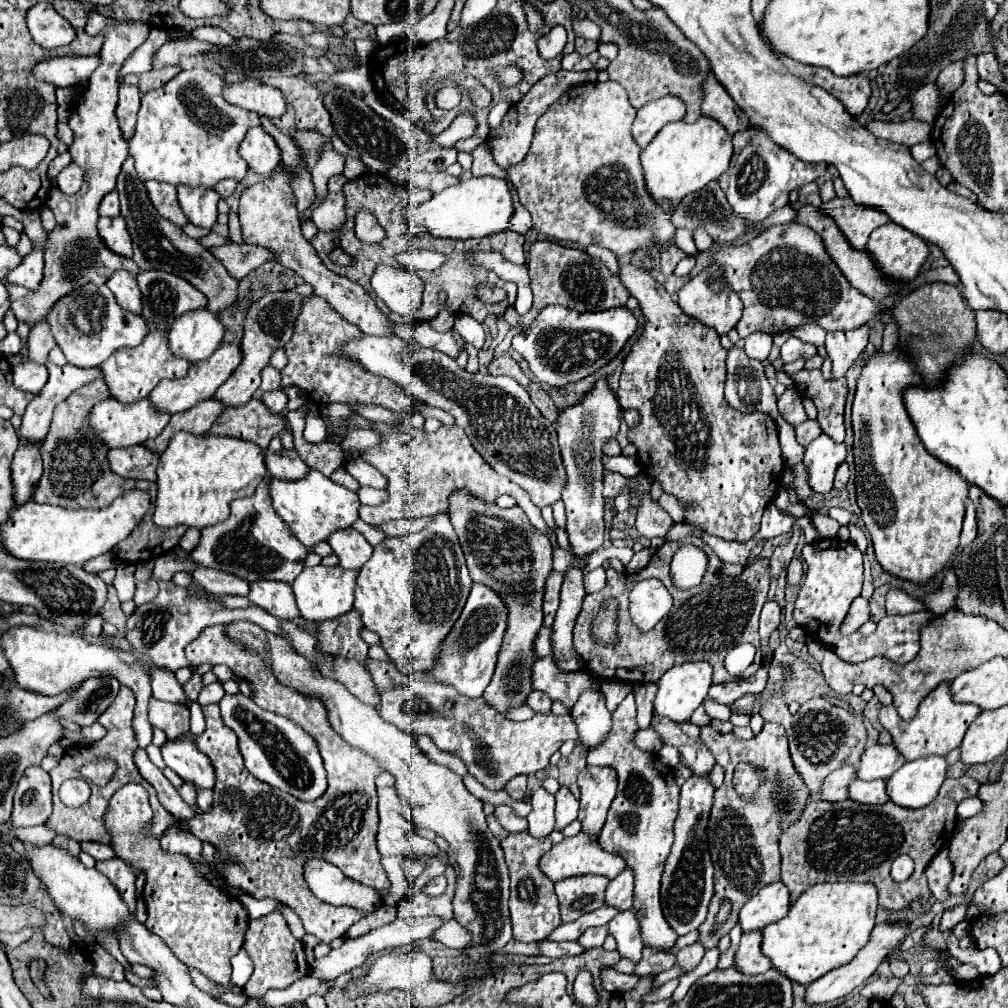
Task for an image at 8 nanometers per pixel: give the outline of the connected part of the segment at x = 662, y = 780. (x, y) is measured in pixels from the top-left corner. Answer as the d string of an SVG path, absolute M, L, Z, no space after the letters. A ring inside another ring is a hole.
M630 693L612 713L612 735L604 745L592 749L587 764L612 767L618 775L616 799L610 805L606 825L600 833L600 847L608 853L620 855L634 871L634 905L636 919L640 921L640 933L646 947L672 951L678 935L670 929L660 907L660 877L664 861L672 847L672 825L678 815L680 787L674 781L674 769L664 767L654 753L646 753L634 745L636 725L635 697Z

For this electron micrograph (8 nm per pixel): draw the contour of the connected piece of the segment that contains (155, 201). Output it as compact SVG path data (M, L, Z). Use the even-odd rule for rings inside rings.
M146 181L146 191L148 191L148 197L152 201L152 205L156 207L156 211L172 221L174 225L178 227L184 227L188 225L188 217L184 217L178 201L176 201L176 187L174 185L168 185L168 183L160 183L160 181Z

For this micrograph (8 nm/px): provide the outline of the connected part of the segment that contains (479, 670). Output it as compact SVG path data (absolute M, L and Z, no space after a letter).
M474 583L470 597L464 605L464 611L454 629L450 631L450 635L444 639L442 655L436 667L430 671L430 675L436 677L438 681L450 683L458 693L466 697L482 697L484 689L492 679L506 629L508 629L508 609L504 609L502 597L498 593L492 593L492 589L488 589L486 585Z

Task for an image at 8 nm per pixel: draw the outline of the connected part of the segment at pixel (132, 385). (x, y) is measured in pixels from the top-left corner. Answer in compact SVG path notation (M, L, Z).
M154 331L154 333L148 333L138 347L116 351L112 357L108 357L108 361L104 361L104 365L100 365L100 371L104 375L104 381L108 385L110 395L116 401L126 405L126 403L134 403L134 401L146 399L150 395L150 391L162 379L180 379L180 377L184 377L188 367L190 367L188 361L184 361L180 357L174 357L170 353L168 339L164 337L164 333L162 331Z

